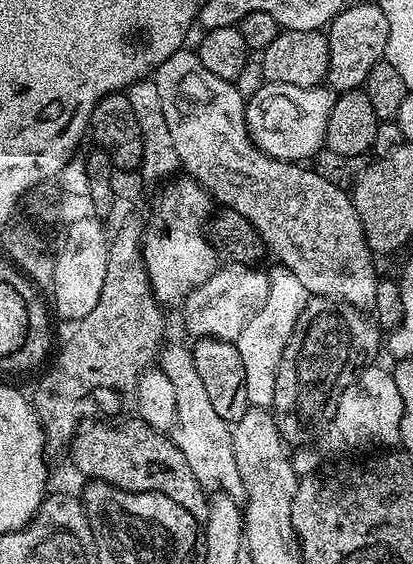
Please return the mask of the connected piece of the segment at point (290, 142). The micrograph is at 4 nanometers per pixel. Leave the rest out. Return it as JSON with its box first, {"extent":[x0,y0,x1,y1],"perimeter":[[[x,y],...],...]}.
{"extent":[246,81,336,163],"perimeter":[[[267,81],[255,94],[246,98],[247,127],[257,148],[277,160],[303,163],[314,158],[315,154],[324,148],[327,139],[327,124],[329,113],[333,111],[336,94],[327,87],[306,89],[293,87],[289,83]]]}

